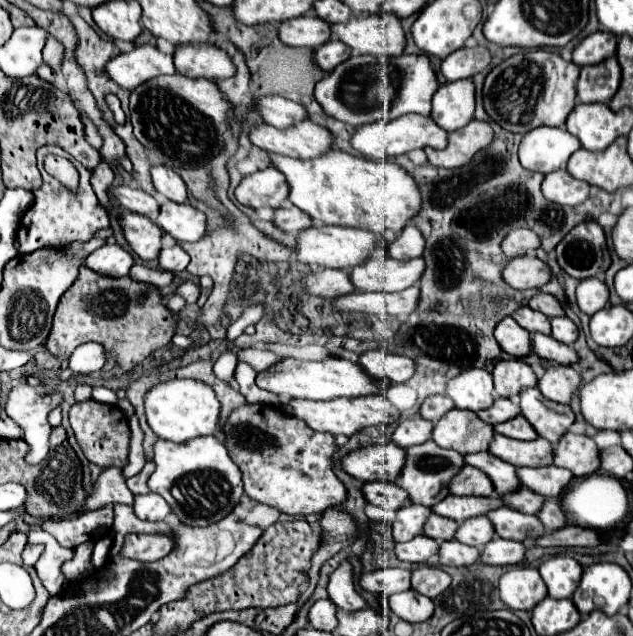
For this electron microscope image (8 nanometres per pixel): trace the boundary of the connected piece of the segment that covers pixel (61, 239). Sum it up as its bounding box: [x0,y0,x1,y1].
[17,145,109,253]

